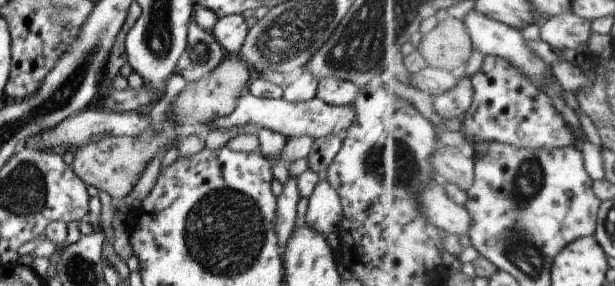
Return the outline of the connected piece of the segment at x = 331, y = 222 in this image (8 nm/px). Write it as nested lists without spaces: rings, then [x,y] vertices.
[[[327,180],[317,181],[311,194],[305,222],[316,233],[328,236],[339,226],[342,217],[342,205],[337,189]]]

